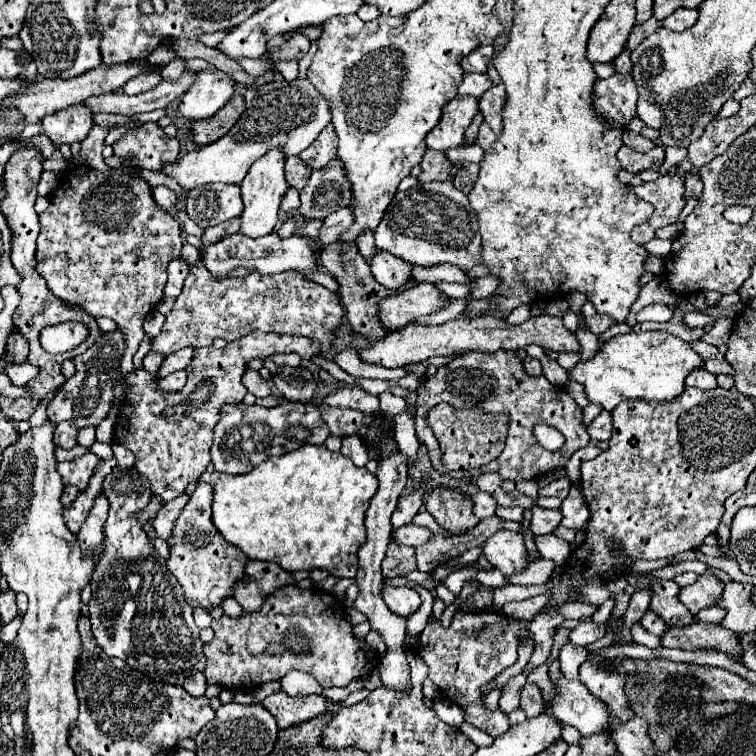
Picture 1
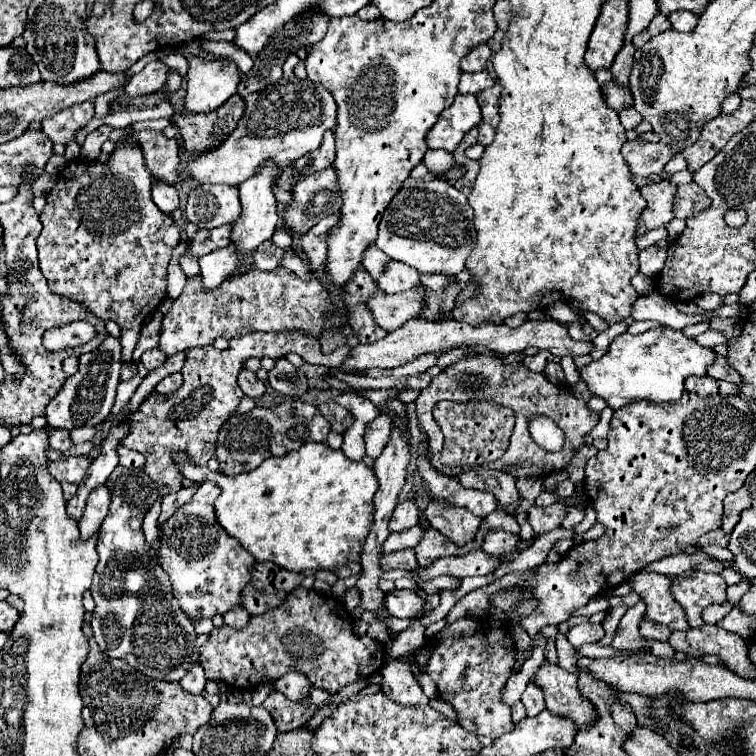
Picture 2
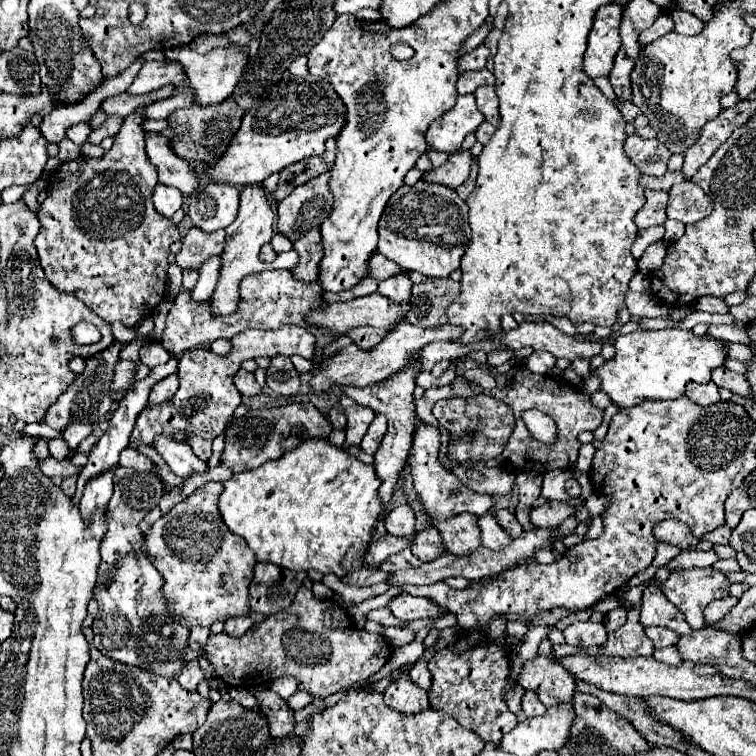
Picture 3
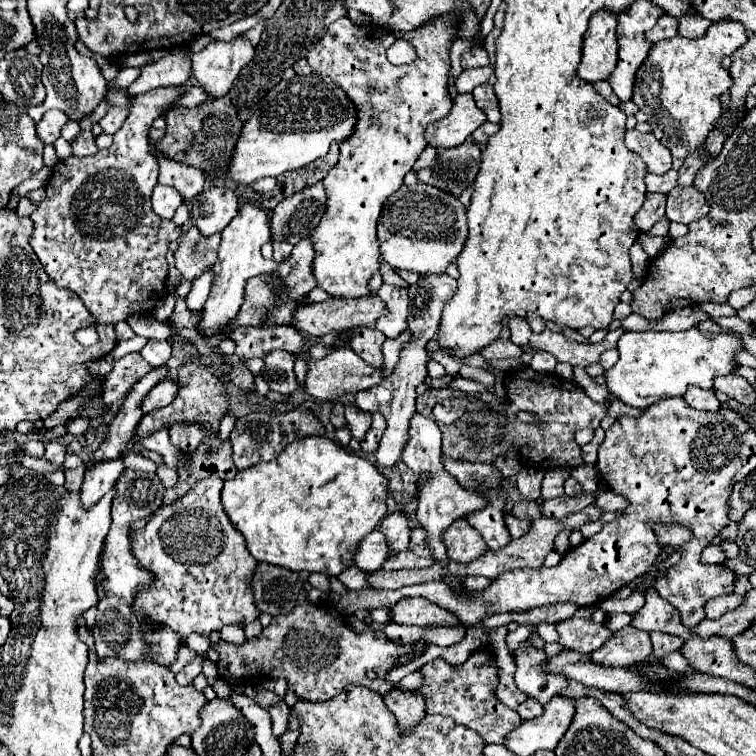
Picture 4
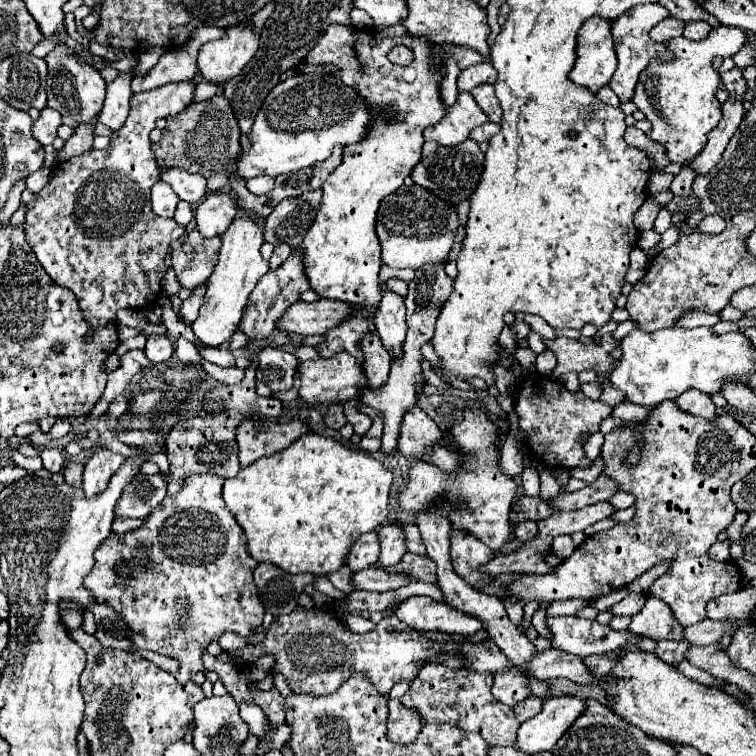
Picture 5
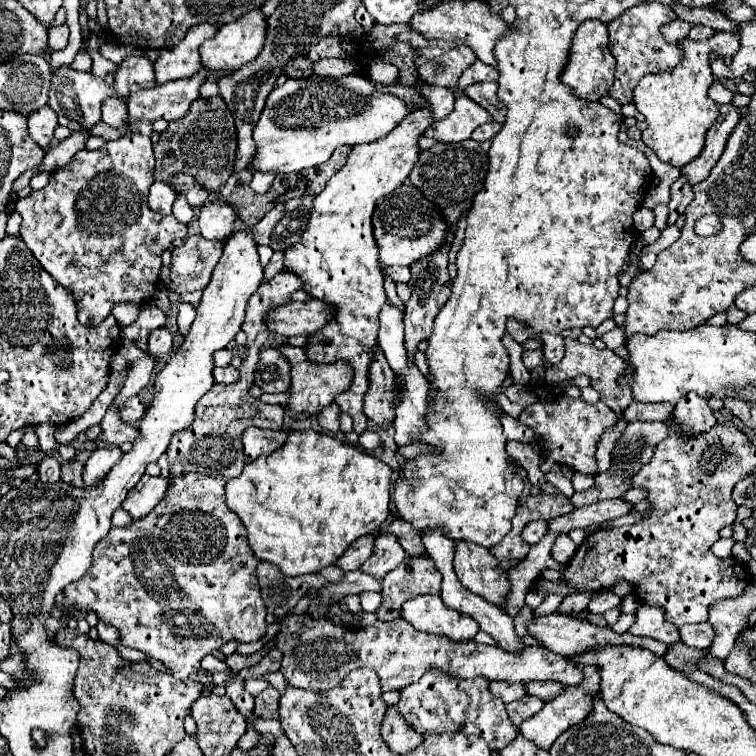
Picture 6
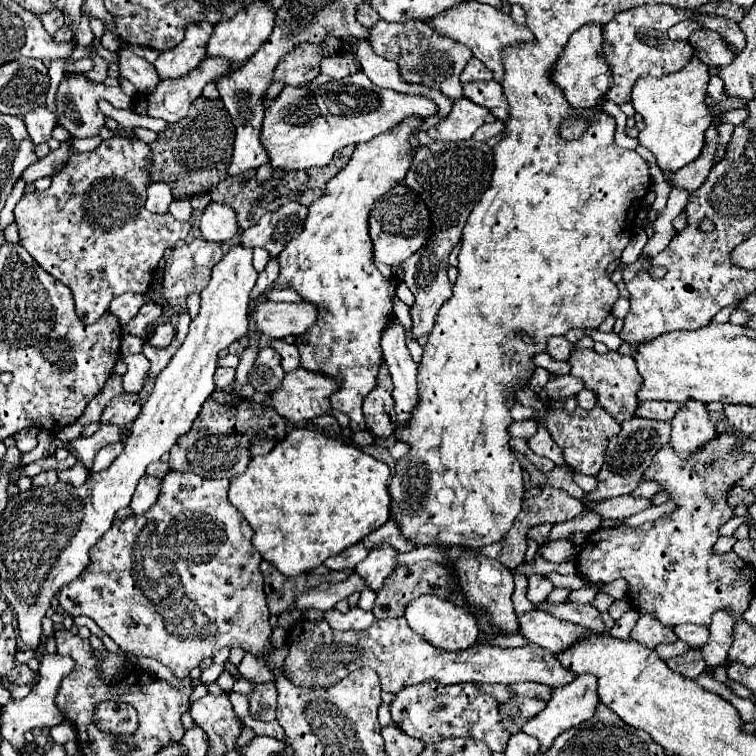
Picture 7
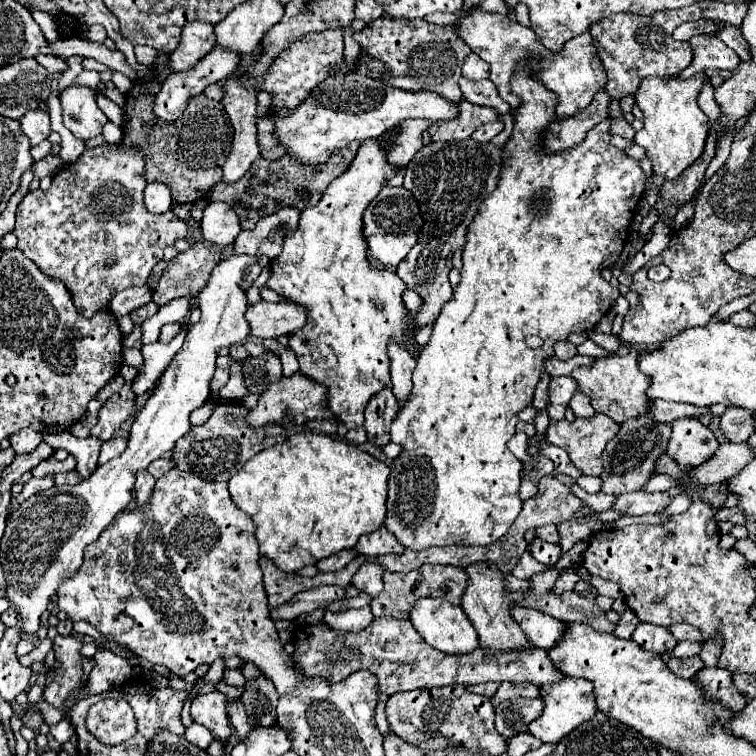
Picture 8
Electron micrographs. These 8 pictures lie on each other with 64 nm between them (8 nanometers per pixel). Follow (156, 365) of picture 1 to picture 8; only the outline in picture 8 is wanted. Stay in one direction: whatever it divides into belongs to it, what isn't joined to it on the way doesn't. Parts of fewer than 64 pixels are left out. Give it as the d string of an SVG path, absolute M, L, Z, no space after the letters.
M176 322L176 324L166 324L166 326L162 326L160 336L158 336L158 342L168 344L168 342L178 334L178 330L180 330L180 324L178 324L178 322Z

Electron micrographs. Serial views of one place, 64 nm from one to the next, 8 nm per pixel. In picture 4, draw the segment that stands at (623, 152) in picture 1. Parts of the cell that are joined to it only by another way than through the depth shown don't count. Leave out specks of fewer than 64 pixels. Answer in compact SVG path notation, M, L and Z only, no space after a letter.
M628 130L626 148L642 158L648 172L664 174L672 168L672 154L666 150L662 142L654 138L654 134L640 134L636 130Z

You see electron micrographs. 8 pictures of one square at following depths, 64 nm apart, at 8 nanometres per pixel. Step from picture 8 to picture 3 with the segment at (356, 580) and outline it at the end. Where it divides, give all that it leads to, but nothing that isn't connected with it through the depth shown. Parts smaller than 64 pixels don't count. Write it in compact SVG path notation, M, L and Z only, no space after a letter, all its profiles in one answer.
M408 504L396 506L390 510L390 514L386 516L386 532L394 534L394 536L410 536L416 532L416 516L414 510Z

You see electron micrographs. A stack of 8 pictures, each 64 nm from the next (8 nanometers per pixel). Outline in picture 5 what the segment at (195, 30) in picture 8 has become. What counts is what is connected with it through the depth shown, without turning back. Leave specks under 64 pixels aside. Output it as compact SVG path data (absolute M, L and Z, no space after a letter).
M200 28L184 46L166 52L144 76L132 80L132 92L146 92L172 82L192 82L196 76L196 54L202 44L226 36L226 28Z

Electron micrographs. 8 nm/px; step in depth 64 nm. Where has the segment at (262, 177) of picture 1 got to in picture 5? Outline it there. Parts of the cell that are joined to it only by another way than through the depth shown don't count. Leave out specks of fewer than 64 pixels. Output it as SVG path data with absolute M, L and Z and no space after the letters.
M242 212L242 216L238 216L220 238L222 248L218 252L214 272L208 278L208 292L204 296L204 304L200 308L200 316L192 322L194 334L212 348L230 340L244 314L250 292L254 290L256 282L270 270L270 264L260 254L260 246L264 242L264 226L252 214Z

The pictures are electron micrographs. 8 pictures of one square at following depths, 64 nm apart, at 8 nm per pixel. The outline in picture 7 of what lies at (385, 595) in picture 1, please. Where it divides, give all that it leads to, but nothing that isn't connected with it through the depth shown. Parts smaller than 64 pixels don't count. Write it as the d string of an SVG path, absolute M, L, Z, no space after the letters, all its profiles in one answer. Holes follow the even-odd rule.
M586 584L586 586L580 588L580 590L572 590L568 598L570 598L570 602L574 602L574 604L590 604L590 602L594 600L596 592L598 592L598 586L596 586L596 584ZM420 596L412 600L406 608L404 618L408 620L414 632L422 634L424 638L428 638L428 642L432 642L434 646L442 646L444 650L464 650L476 642L476 636L480 632L478 620L472 618L468 610L456 608L448 600L442 600L436 596Z

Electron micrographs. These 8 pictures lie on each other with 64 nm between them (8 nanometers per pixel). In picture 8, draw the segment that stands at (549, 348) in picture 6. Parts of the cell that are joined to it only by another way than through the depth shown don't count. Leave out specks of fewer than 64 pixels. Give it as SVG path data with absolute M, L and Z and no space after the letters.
M560 340L554 344L554 356L558 360L570 360L574 354L576 354L576 346L568 340Z

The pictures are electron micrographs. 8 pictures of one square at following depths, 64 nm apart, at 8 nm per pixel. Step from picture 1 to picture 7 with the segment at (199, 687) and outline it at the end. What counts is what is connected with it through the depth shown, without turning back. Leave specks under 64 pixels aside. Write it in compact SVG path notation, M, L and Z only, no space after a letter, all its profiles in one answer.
M168 472L164 476L164 486L162 486L160 498L158 498L156 506L152 506L152 510L148 510L148 514L130 516L126 520L116 520L112 524L112 530L108 530L108 534L104 534L104 538L100 538L100 542L96 542L96 546L92 548L92 554L90 554L88 570L84 570L84 574L80 574L80 578L76 578L76 582L70 582L62 588L60 606L72 616L78 616L78 614L90 616L122 650L126 650L134 656L148 656L148 658L162 662L180 680L188 678L190 670L194 670L204 658L214 656L214 650L224 648L224 646L230 646L230 648L240 646L246 652L268 654L268 652L272 652L272 648L270 648L272 626L268 622L270 612L266 606L266 598L264 598L264 590L262 590L264 582L260 578L260 568L258 568L262 558L256 552L256 548L250 544L250 538L252 538L252 528L248 526L244 516L228 502L228 480L206 480L192 472L186 472L186 474Z

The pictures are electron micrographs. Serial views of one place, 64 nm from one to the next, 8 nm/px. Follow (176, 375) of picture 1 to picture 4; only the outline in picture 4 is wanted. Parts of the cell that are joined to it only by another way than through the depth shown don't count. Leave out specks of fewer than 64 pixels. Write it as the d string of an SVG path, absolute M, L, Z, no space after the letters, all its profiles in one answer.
M164 378L160 380L144 398L142 402L142 412L150 412L162 406L168 406L178 394L178 382L172 378Z

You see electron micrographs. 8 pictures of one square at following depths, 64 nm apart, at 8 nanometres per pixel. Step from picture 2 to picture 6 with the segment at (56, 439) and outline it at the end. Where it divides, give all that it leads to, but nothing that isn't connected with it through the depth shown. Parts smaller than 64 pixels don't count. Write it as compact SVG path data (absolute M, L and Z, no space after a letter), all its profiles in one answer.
M46 454L38 464L38 474L42 482L58 482L60 480L60 462L56 456Z

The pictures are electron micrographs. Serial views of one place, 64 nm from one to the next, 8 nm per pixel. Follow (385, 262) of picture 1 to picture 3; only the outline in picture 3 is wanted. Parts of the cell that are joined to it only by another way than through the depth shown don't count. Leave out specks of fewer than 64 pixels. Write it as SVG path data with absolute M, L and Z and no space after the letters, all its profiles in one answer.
M400 270L396 276L390 276L390 278L386 278L384 282L378 284L378 292L396 300L396 302L408 300L410 290L412 290L412 280L410 280L408 270Z

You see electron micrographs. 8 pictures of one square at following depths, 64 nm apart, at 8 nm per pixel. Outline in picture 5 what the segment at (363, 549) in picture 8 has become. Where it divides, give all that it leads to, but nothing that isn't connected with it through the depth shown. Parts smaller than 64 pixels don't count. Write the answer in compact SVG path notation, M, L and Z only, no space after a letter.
M404 524L404 532L406 532L406 548L408 548L408 552L426 556L426 550L424 550L418 526L416 524Z

